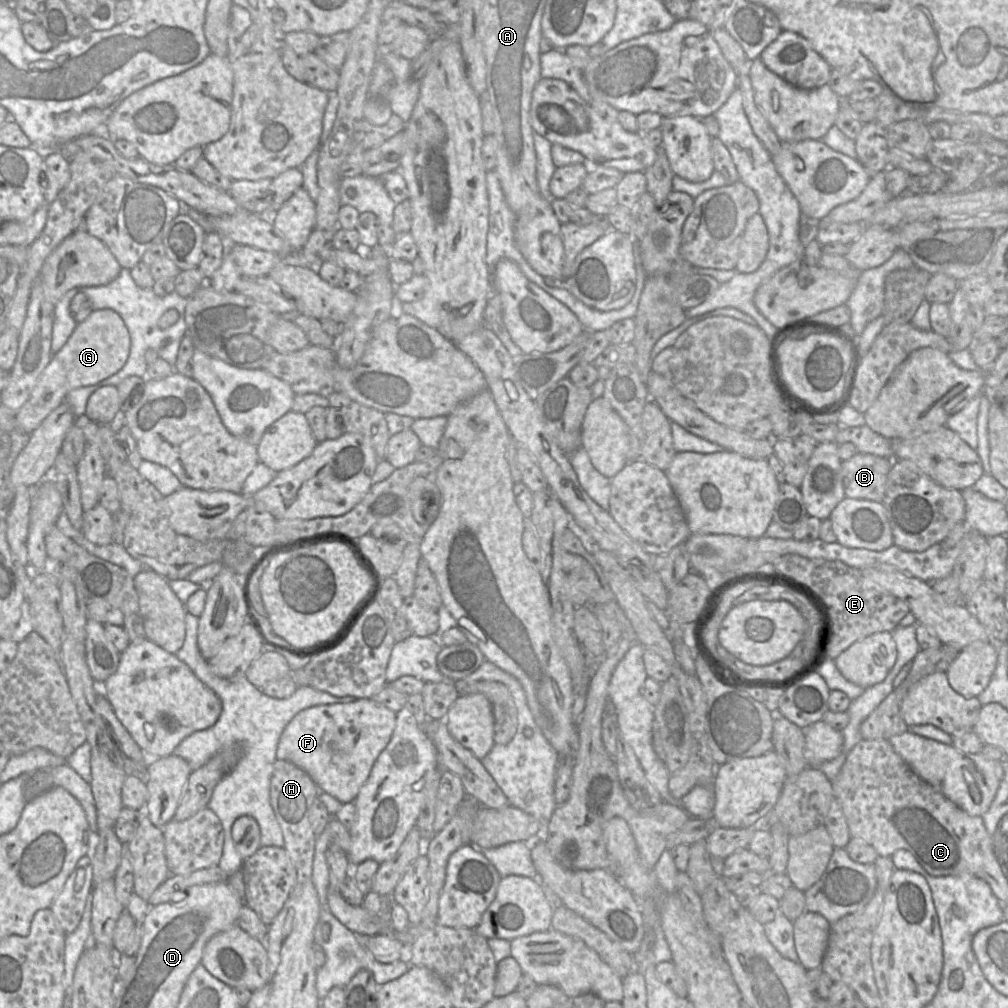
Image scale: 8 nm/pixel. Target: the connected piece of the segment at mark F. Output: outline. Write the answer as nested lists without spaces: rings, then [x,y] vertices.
[[[360,698],[351,703],[316,705],[297,713],[284,728],[278,742],[276,759],[287,760],[303,769],[318,786],[345,804],[353,802],[371,769],[388,745],[396,723],[396,713],[371,698]]]

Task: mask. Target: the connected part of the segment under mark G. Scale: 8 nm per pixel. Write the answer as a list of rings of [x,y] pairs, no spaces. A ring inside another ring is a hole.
[[[111,309],[94,310],[83,322],[77,324],[65,345],[52,356],[50,363],[33,388],[29,399],[16,412],[15,420],[17,430],[31,434],[53,410],[65,401],[70,391],[95,385],[116,374],[125,365],[129,353],[130,335],[119,314]]]

